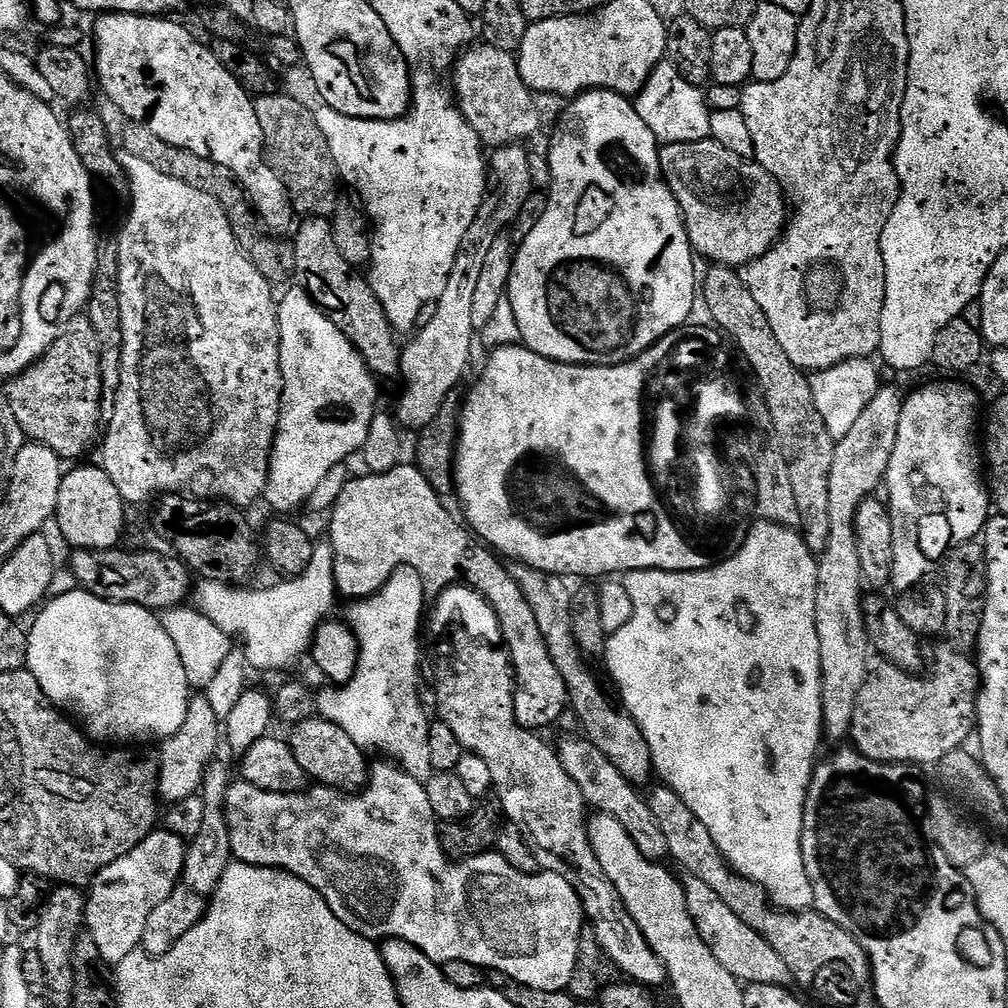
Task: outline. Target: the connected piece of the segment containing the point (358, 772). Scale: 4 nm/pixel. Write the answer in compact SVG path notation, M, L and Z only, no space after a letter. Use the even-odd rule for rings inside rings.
M313 718L295 725L291 729L292 736L287 737L289 746L292 747L294 758L298 766L304 771L305 777L312 776L317 785L334 788L349 794L355 793L364 787L370 775L370 760L367 760L365 749L359 748L342 730L342 726L334 726L334 722Z

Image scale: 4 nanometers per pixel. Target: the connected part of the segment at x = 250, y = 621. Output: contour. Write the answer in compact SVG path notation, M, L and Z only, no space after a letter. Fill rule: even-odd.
M317 543L314 558L310 558L310 566L306 566L304 573L279 582L261 592L240 592L244 590L213 580L200 580L194 588L195 607L218 630L244 643L244 659L249 669L255 671L257 668L260 672L280 672L290 667L303 652L305 655L311 649L317 628L331 617L328 615L338 601L331 543Z

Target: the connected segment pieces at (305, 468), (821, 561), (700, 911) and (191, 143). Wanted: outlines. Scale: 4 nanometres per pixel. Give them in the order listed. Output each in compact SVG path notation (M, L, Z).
M303 286L295 287L289 287L289 292L284 297L279 297L276 310L280 327L280 365L284 393L262 500L276 514L292 514L288 512L298 511L307 500L310 511L328 514L338 502L338 494L346 490L350 479L347 466L340 463L347 456L352 456L355 452L357 455L363 449L366 434L370 434L370 422L378 415L376 399L380 392L376 389L377 377L364 365L364 360L346 338L346 334L342 334L342 330L338 330L338 326L330 322L330 318L312 301Z
M896 386L881 387L870 406L862 410L850 434L838 441L834 466L830 466L830 538L826 542L826 550L819 553L814 571L818 654L822 674L823 735L832 740L849 739L854 706L858 702L858 694L866 682L870 667L868 631L862 614L866 585L862 562L858 558L856 515L858 506L862 506L862 502L875 493L872 491L879 484L881 487L885 483L890 454L894 454L894 442L904 400L899 390L892 387Z
M685 873L680 881L684 888L687 910L694 919L695 928L702 940L706 942L706 946L710 946L714 958L718 958L723 968L729 974L734 974L734 978L740 981L741 985L777 984L780 988L788 988L793 983L789 967L782 962L781 955L770 946L770 942L750 926L746 926L746 923L718 898L718 894L710 890L706 882L688 873Z
M104 14L97 20L100 21L96 24L94 76L99 87L101 84L105 94L112 99L113 106L125 116L123 119L150 126L152 133L158 134L162 142L170 142L170 146L190 150L198 154L198 158L210 158L210 162L226 166L226 170L230 170L230 174L243 188L259 223L269 233L284 234L288 227L291 229L294 204L284 188L282 178L274 174L264 159L264 135L262 126L258 126L253 97L232 77L230 70L226 70L226 66L214 58L211 47L207 43L199 44L172 18Z

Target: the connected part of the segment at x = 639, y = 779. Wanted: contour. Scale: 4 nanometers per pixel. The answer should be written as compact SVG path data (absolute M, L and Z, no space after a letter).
M513 563L510 568L514 582L518 582L518 590L522 590L522 598L530 606L534 614L534 622L538 622L538 630L546 642L546 650L550 654L550 662L562 674L562 682L568 691L568 702L571 711L576 711L580 724L584 727L583 735L614 762L618 774L626 778L626 782L643 786L648 779L653 779L654 769L650 746L634 718L620 703L619 699L604 693L598 677L592 673L589 661L581 652L578 642L574 638L572 625L572 594L568 588L569 581L563 576L555 576L542 570L534 570L525 564Z

